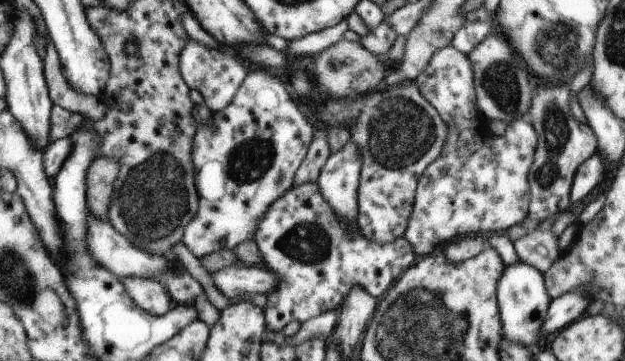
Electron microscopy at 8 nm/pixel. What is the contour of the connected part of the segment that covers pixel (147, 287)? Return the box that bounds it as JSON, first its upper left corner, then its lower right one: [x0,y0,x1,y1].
[122,279,173,316]

